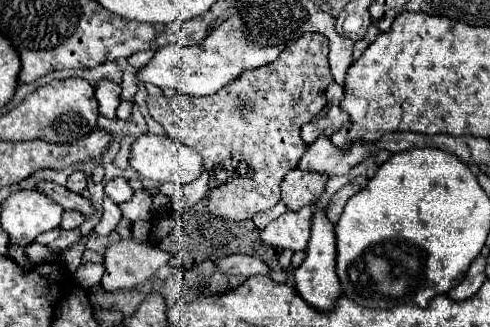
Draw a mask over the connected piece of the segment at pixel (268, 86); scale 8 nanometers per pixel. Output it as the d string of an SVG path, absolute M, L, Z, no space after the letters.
M305 33L295 43L291 43L277 61L257 67L253 71L245 71L233 83L225 85L221 91L205 97L191 97L191 95L173 95L173 97L149 97L147 107L151 117L163 125L165 133L183 145L195 149L203 155L205 169L227 171L227 181L215 185L209 191L209 213L221 219L243 221L251 219L255 213L265 211L279 203L279 185L283 177L295 169L297 161L305 153L307 145L299 137L301 125L309 123L323 107L325 107L325 89L333 81L329 73L329 39L321 33Z

